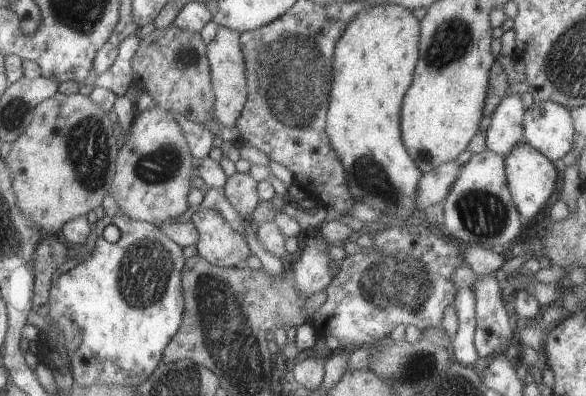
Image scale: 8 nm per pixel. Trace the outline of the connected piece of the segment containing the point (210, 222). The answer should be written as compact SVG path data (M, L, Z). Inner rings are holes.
M195 209L191 222L199 233L198 254L212 265L236 266L250 257L244 236L236 232L218 210Z

